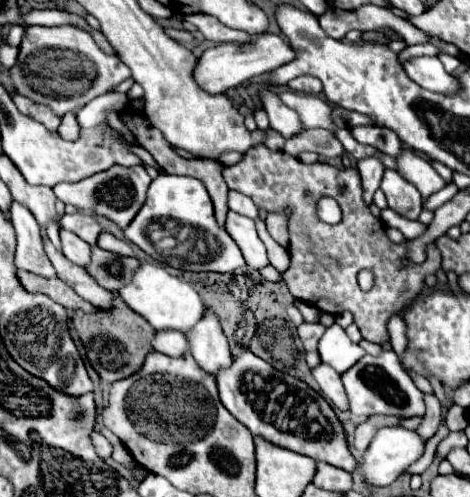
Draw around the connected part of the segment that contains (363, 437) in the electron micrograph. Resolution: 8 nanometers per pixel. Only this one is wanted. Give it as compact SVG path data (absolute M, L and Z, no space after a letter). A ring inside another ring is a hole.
M372 415L368 417L364 423L360 423L356 427L356 435L354 435L354 447L358 451L366 451L366 447L370 445L370 441L374 439L376 431L380 427L386 427L386 425L398 425L402 419L400 417L392 417L392 415Z

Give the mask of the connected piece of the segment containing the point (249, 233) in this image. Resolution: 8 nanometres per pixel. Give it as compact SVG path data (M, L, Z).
M228 211L228 215L226 215L226 231L236 241L236 245L240 247L240 251L242 251L248 265L252 265L254 269L260 269L260 267L268 265L266 247L260 241L252 219L248 219L248 217L240 215L240 213Z

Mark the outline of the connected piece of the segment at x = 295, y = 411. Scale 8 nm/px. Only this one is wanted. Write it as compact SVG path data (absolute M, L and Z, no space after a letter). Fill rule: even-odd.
M242 353L234 359L232 367L218 373L218 391L222 405L248 427L254 437L262 437L268 443L344 471L354 471L358 467L358 461L348 447L346 431L330 403L304 381L280 373L254 353Z

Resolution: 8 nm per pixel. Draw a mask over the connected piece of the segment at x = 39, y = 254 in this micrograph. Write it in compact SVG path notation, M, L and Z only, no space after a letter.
M14 203L10 213L12 213L12 225L16 229L16 239L18 239L16 267L50 279L56 277L56 271L50 265L50 259L44 251L42 233L34 215L30 215L26 207L20 207L20 203Z

